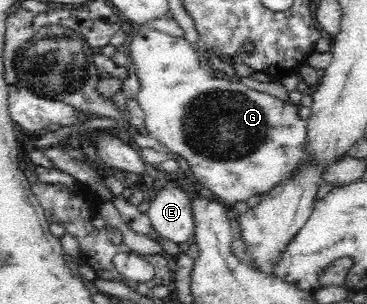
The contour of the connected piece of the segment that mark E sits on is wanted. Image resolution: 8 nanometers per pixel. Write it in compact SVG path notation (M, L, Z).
M174 182L159 190L146 214L156 234L170 242L184 247L194 236L193 202Z

